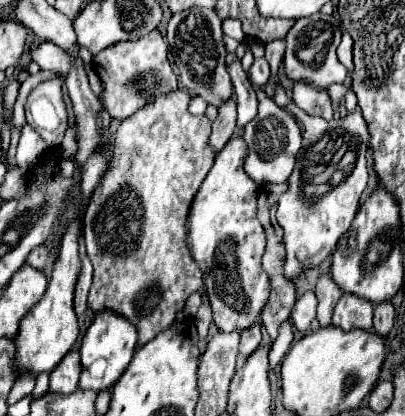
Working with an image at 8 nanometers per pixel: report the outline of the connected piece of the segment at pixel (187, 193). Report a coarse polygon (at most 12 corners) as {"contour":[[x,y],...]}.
{"contour":[[183,88],[121,122],[87,208],[89,306],[139,346],[205,282],[187,246],[213,166]]}

